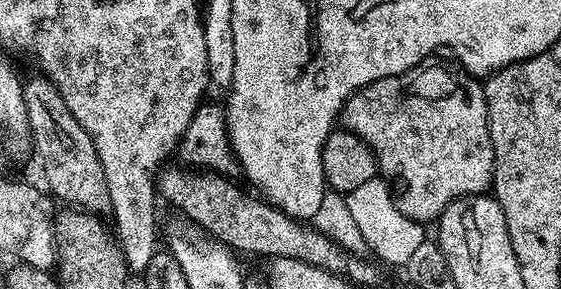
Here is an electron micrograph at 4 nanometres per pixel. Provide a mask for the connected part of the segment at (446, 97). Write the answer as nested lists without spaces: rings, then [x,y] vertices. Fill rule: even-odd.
[[[429,64],[416,65],[405,73],[379,79],[358,93],[352,93],[339,114],[340,124],[345,124],[342,126],[373,153],[378,174],[386,182],[393,181],[391,192],[399,211],[418,223],[436,222],[441,212],[460,197],[484,194],[493,179],[489,126],[484,108],[473,102],[468,87],[447,66]]]

